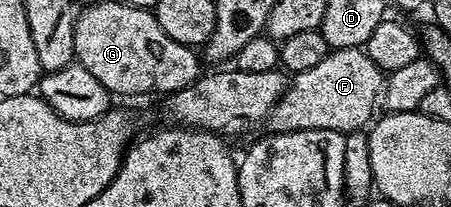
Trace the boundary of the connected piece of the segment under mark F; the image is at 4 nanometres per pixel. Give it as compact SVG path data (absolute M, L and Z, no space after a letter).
M362 48L328 52L327 57L317 63L317 67L294 74L292 81L295 82L292 85L290 82L283 98L270 114L271 133L332 129L346 135L362 130L376 116L375 104L378 101L380 104L385 93L384 70Z

